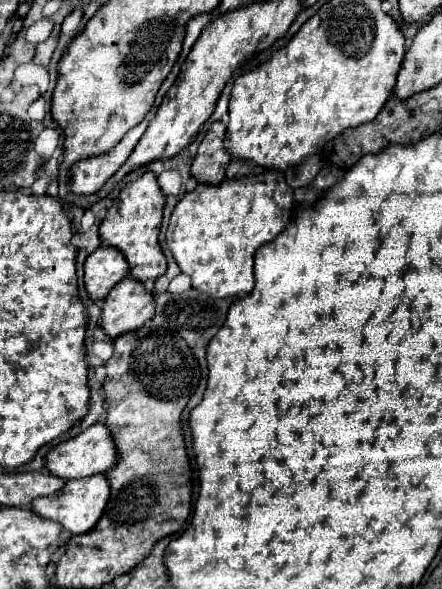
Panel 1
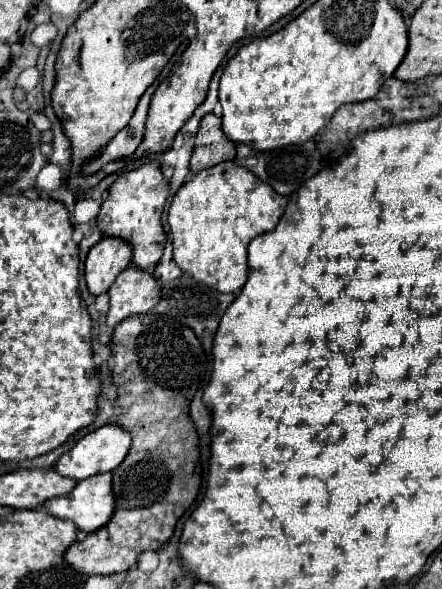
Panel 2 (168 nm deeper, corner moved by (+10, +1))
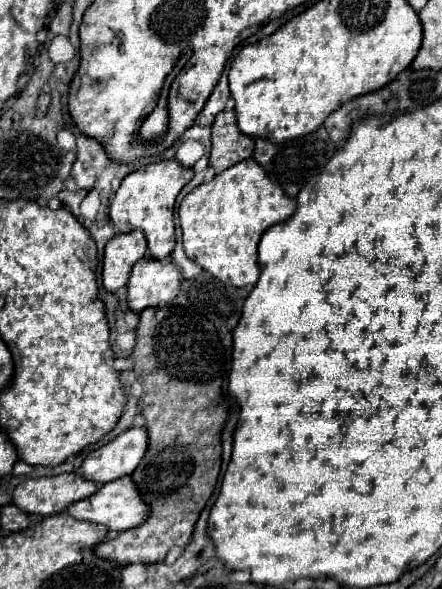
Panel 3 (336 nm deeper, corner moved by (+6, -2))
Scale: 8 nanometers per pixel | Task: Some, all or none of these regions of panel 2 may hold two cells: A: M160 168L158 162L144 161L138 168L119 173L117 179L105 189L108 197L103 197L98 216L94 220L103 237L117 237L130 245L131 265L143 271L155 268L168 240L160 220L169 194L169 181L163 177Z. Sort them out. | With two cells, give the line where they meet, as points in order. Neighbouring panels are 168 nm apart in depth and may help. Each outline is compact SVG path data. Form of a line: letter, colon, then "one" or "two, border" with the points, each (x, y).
A: one

